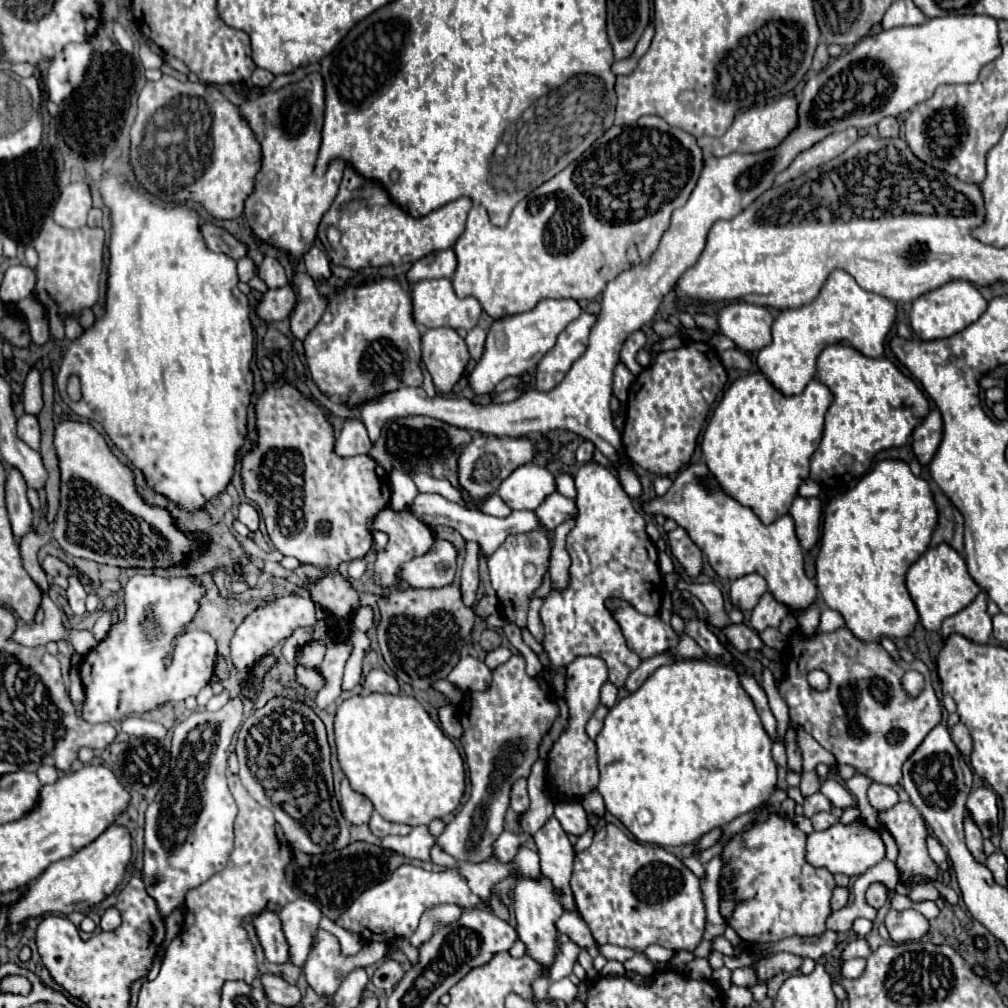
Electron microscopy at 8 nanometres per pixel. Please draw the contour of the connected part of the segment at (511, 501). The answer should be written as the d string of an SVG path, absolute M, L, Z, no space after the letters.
M538 465L518 467L498 487L500 499L510 509L536 509L550 493L554 493L554 477Z

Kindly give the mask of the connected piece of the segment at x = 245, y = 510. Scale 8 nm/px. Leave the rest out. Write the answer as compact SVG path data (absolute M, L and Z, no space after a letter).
M242 503L240 509L238 509L238 521L244 523L250 531L258 531L258 511L248 505L248 503Z

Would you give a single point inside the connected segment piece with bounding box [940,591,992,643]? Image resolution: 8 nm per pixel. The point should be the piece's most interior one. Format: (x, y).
(973, 621)

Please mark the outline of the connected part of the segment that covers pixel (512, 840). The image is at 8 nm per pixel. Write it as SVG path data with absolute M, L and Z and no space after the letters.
M504 831L496 843L494 843L494 859L502 861L502 863L508 863L514 859L514 855L518 853L518 847L528 839L530 835L526 833L510 833L510 831Z

